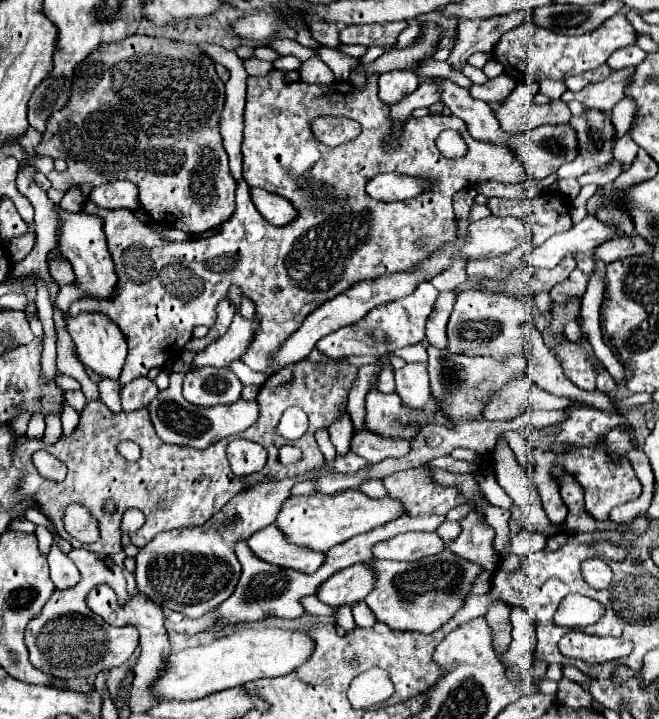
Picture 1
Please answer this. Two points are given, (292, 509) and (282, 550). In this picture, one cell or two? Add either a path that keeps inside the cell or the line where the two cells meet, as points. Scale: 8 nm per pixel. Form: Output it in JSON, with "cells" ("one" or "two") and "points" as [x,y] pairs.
{"cells":"two","points":[[275,523],[275,526],[285,535],[285,538],[288,538],[289,542],[309,550],[326,553]]}

